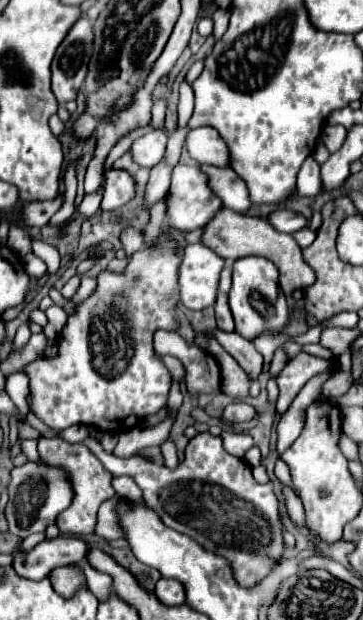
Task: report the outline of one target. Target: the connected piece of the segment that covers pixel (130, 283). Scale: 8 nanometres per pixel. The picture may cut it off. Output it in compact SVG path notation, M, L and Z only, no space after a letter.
M160 236L156 244L134 252L124 272L104 270L96 276L96 290L68 316L64 330L58 336L58 358L36 360L26 366L32 392L32 412L54 430L64 430L72 424L92 424L104 432L126 432L136 424L156 414L166 406L170 392L170 372L156 356L152 336L156 330L178 330L178 242L170 236Z

